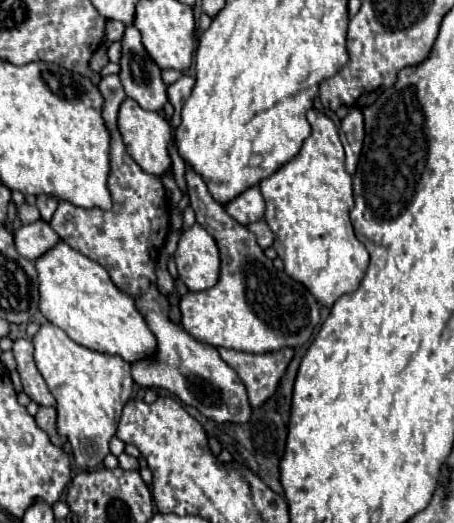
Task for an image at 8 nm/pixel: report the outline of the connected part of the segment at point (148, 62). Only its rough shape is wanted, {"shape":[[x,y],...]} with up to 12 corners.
{"shape":[[134,25],[122,37],[120,79],[142,109],[168,101],[160,67]]}

